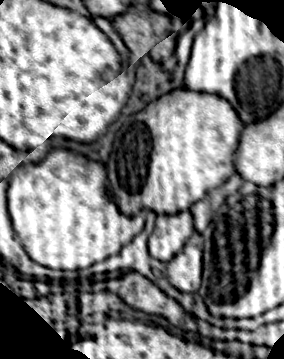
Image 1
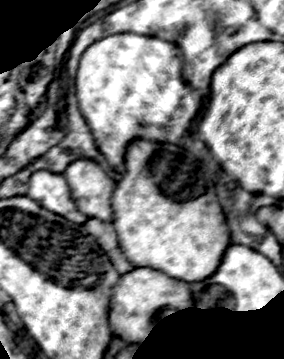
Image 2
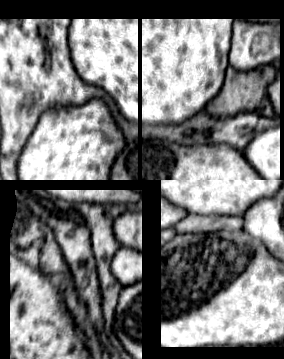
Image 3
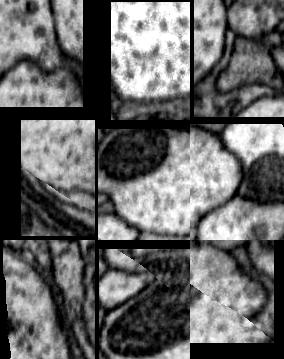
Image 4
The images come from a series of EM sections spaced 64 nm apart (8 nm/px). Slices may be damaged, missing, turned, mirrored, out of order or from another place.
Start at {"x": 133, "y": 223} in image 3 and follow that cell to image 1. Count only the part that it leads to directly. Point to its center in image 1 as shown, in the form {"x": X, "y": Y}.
{"x": 168, "y": 238}

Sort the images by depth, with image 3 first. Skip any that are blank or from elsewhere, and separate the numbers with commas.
3, 2, 4, 1

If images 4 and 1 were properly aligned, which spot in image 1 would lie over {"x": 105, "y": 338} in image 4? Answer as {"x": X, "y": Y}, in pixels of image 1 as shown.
{"x": 216, "y": 301}

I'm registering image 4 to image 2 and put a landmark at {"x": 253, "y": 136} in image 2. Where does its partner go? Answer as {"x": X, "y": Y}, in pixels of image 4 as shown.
{"x": 165, "y": 53}

